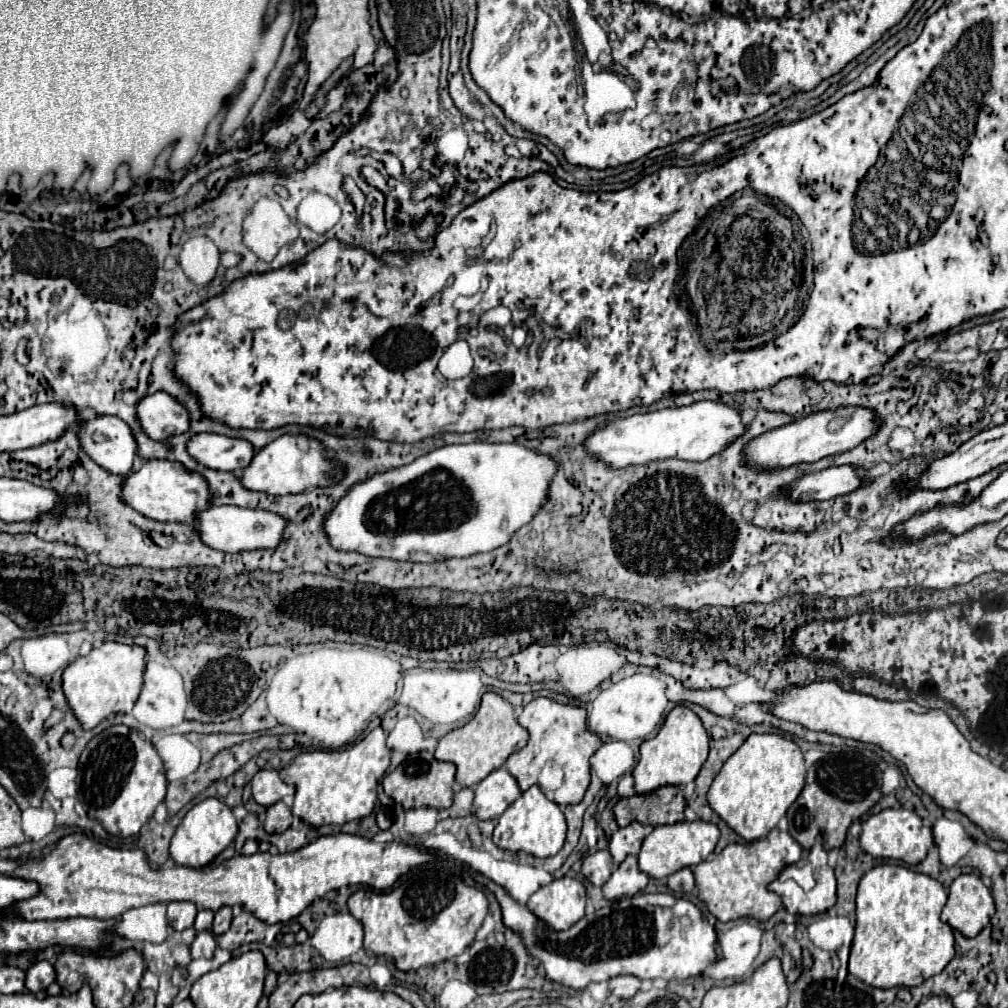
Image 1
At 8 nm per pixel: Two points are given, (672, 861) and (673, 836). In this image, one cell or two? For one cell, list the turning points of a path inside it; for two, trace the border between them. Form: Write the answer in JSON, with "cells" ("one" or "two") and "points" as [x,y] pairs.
{"cells":"one","points":[[674,848]]}

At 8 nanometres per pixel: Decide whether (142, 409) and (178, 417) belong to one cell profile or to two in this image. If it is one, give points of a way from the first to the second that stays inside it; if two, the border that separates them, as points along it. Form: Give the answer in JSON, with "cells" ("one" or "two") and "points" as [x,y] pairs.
{"cells":"one","points":[[160,419]]}

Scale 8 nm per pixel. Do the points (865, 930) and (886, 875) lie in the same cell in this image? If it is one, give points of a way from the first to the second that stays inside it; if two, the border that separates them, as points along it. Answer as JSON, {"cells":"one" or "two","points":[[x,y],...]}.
{"cells":"one","points":[[875,931],[876,904],[882,896]]}

